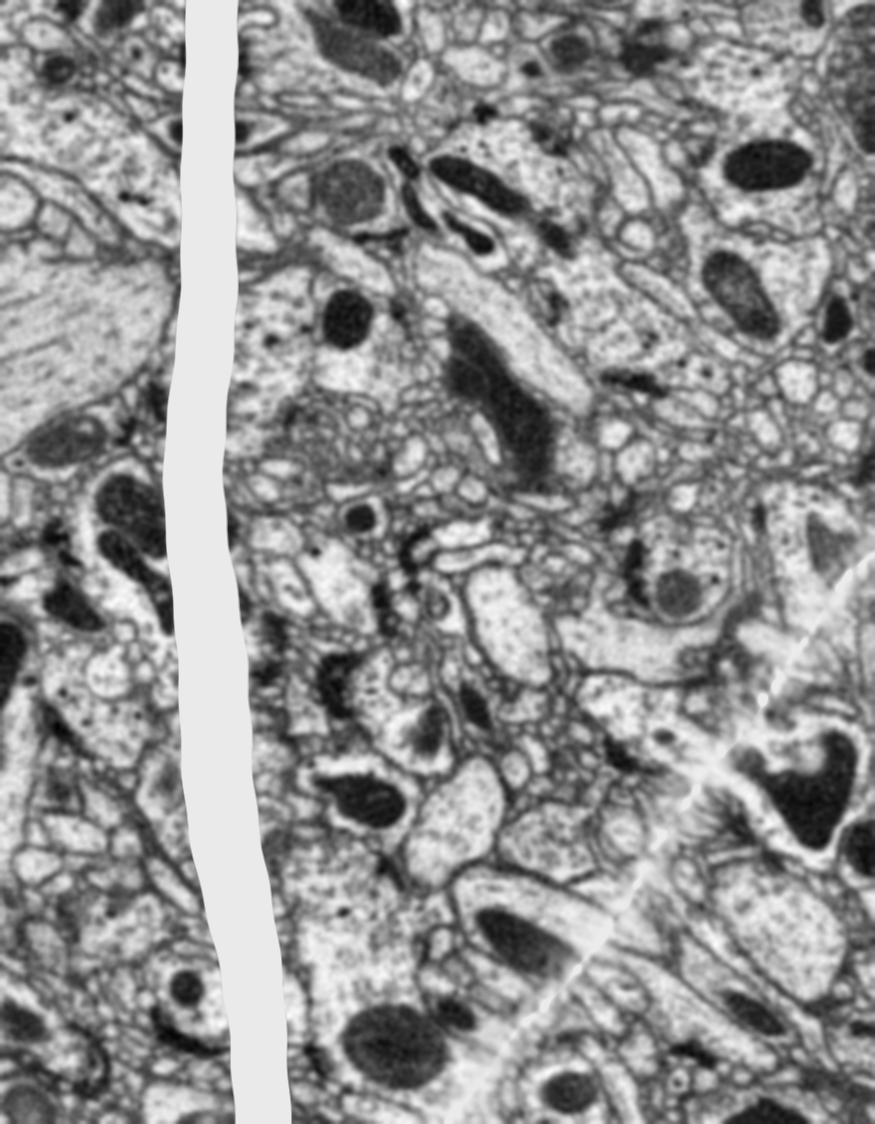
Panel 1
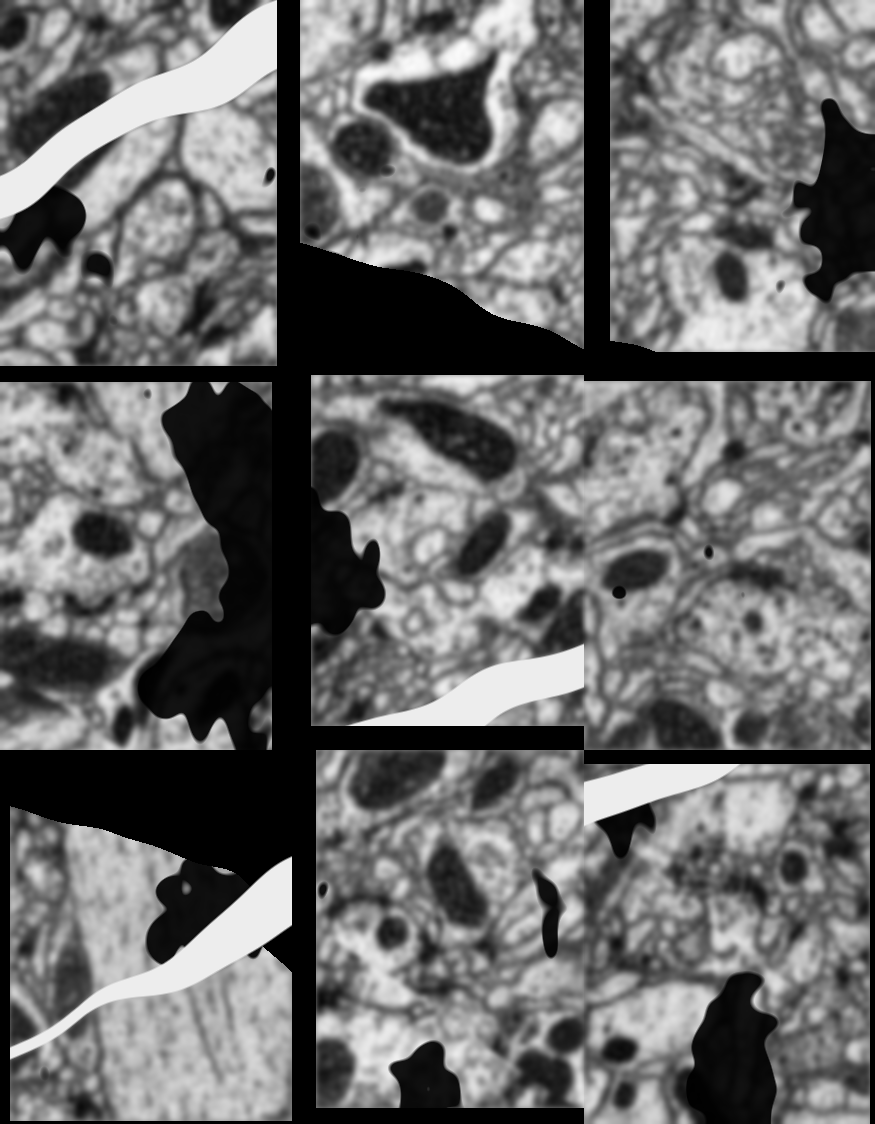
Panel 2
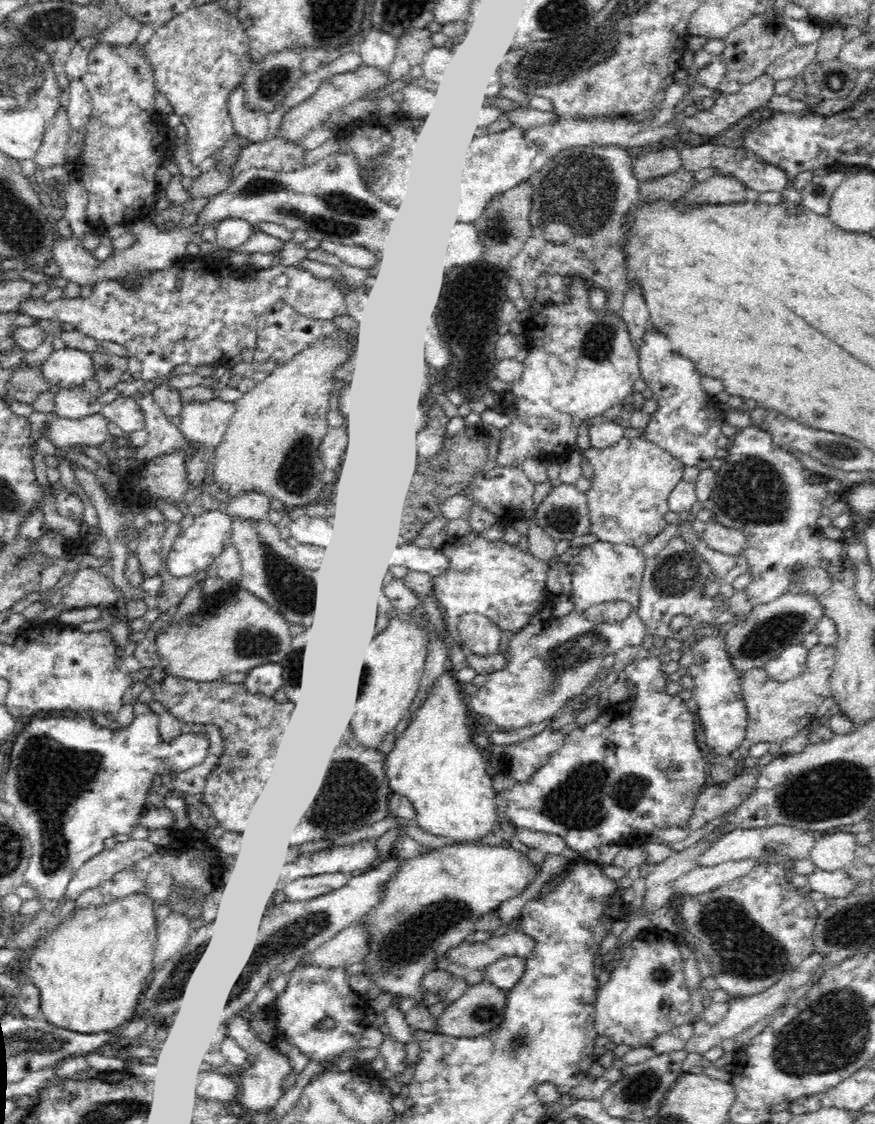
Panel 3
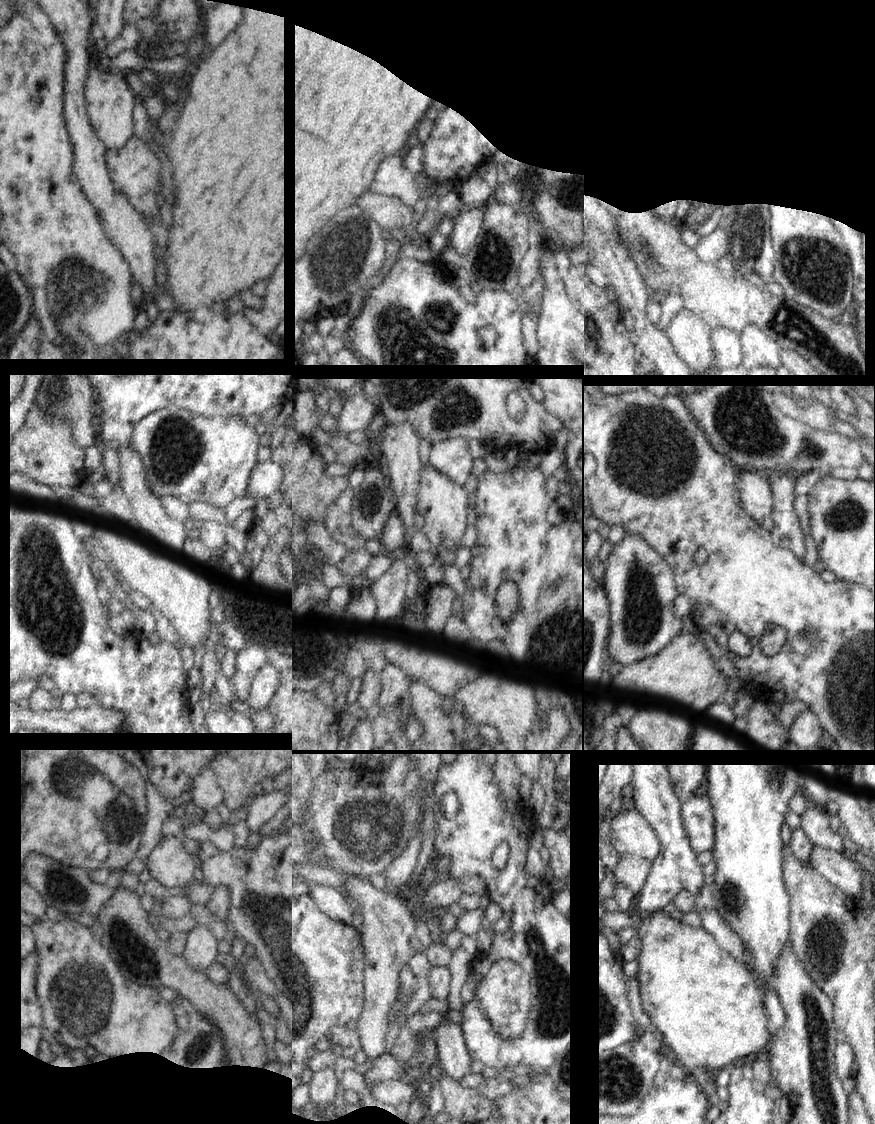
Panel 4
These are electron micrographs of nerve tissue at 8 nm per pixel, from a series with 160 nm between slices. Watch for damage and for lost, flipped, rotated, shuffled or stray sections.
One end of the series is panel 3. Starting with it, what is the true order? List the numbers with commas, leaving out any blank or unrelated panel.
3, 2, 1, 4

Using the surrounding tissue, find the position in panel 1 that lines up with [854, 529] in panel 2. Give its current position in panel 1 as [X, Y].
[616, 100]

